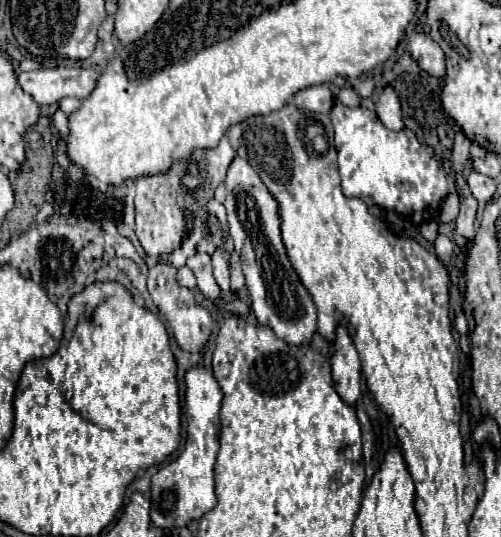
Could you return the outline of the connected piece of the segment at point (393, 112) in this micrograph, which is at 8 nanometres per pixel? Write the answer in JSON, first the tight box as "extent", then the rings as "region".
{"extent":[375,88,404,130],"region":[[[393,88],[383,90],[383,94],[375,102],[375,112],[377,112],[377,116],[385,128],[389,128],[389,130],[404,128],[401,103],[397,94],[393,92]]]}

